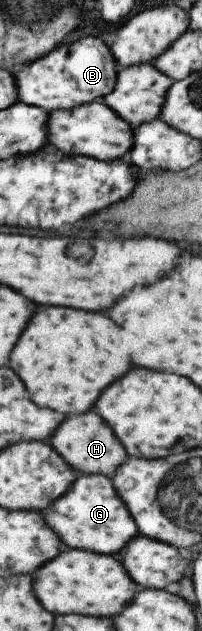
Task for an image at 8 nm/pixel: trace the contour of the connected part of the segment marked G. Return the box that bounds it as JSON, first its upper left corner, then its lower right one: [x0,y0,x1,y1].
[42,474,140,556]

